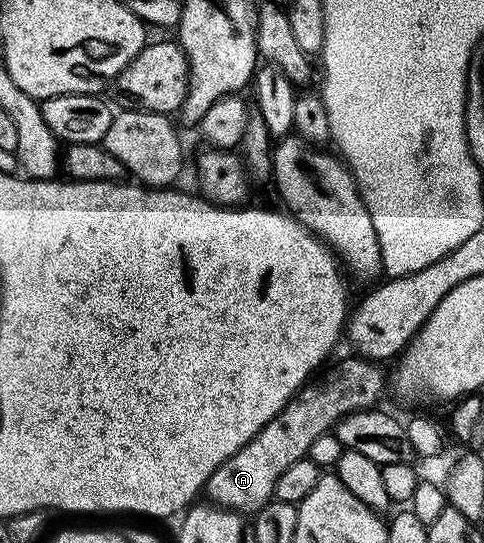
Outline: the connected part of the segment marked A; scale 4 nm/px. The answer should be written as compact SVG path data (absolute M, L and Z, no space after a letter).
M351 357L338 363L333 370L325 369L319 376L305 382L302 389L288 401L286 408L278 412L278 416L274 416L274 420L270 420L270 424L266 424L266 428L262 428L262 432L250 440L250 444L238 448L238 452L234 452L226 464L217 468L206 487L209 503L237 512L261 510L273 501L278 476L282 476L290 464L305 458L310 444L314 444L318 436L329 433L344 415L371 410L379 403L376 401L383 396L384 390L386 394L385 367L367 358Z

